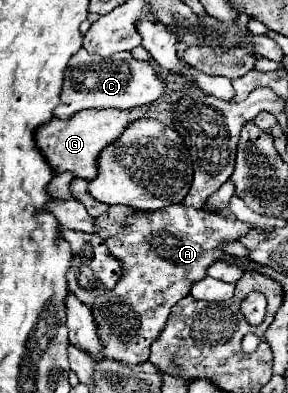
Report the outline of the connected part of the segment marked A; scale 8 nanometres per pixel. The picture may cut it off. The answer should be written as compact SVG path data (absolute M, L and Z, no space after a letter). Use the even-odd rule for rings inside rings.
M177 203L155 213L137 211L135 215L127 215L123 231L105 239L111 255L121 261L123 273L117 285L99 295L91 307L103 355L131 365L145 363L149 347L161 335L171 307L189 295L195 281L207 277L207 267L223 257L221 245L241 239L249 229L261 231L259 227L237 221L229 207L209 211Z

